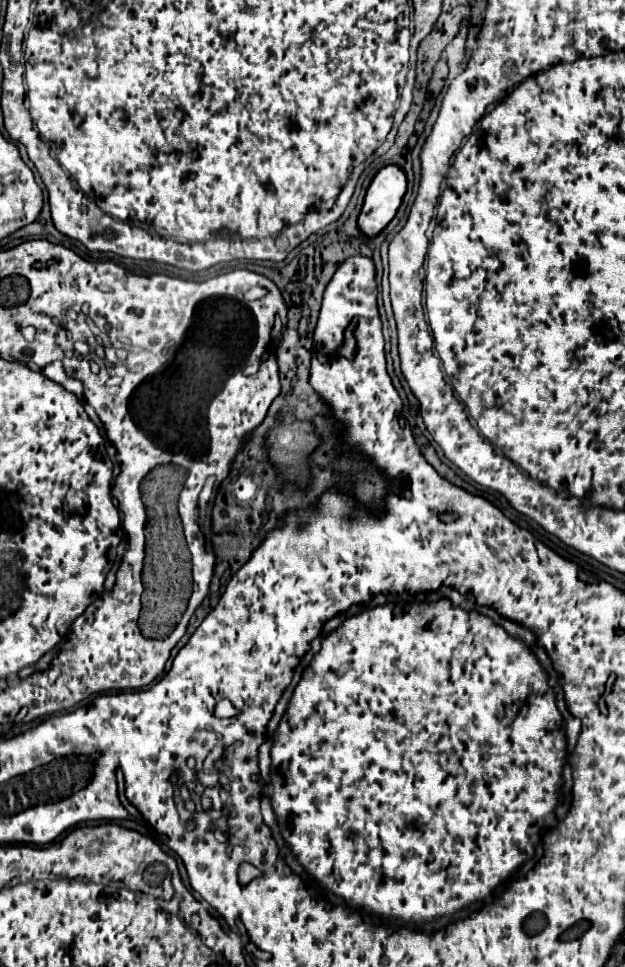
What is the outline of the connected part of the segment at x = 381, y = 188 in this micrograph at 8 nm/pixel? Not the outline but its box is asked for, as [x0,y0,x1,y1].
[358,166,406,238]

